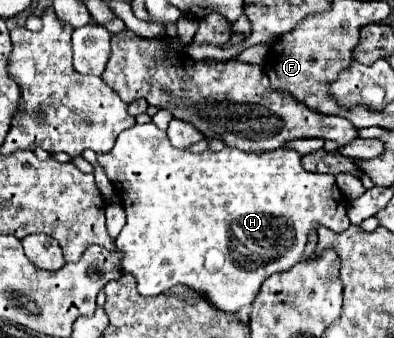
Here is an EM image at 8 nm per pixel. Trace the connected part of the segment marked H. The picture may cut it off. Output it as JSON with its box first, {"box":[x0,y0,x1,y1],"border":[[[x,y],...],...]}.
{"box":[97,121,351,313],"border":[[[153,121],[147,125],[133,125],[131,129],[123,131],[117,141],[115,147],[109,153],[97,155],[99,165],[105,169],[107,177],[111,179],[111,183],[115,185],[119,197],[121,197],[121,205],[127,213],[127,223],[121,229],[121,233],[117,235],[117,251],[121,253],[121,267],[127,273],[133,273],[135,281],[137,281],[137,289],[141,295],[159,295],[165,293],[167,289],[171,289],[173,285],[187,285],[193,287],[195,291],[203,291],[207,293],[207,297],[213,301],[213,305],[225,313],[235,313],[241,307],[249,307],[255,299],[255,295],[259,293],[259,287],[263,283],[263,279],[267,279],[273,273],[279,271],[287,271],[293,263],[297,263],[305,251],[305,243],[307,243],[307,233],[311,229],[315,229],[317,225],[325,225],[331,231],[345,231],[351,223],[347,219],[347,201],[343,197],[343,193],[339,191],[335,177],[333,175],[323,175],[323,173],[309,173],[301,167],[301,155],[297,151],[289,151],[285,147],[275,149],[275,151],[267,151],[267,153],[259,153],[259,155],[247,155],[245,151],[239,149],[231,149],[225,147],[223,151],[203,151],[203,153],[191,153],[185,149],[175,149],[169,139],[167,133],[161,131]]]}

